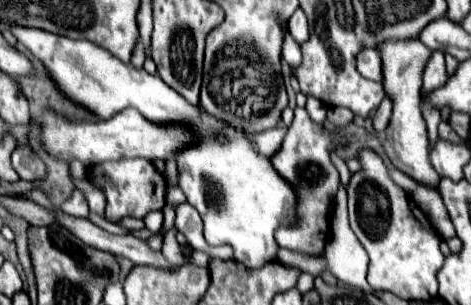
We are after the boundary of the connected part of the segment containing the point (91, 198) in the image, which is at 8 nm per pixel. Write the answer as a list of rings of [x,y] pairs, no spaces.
[[[83,178],[83,180],[75,180],[75,188],[83,192],[87,204],[89,204],[89,210],[95,212],[95,214],[99,214],[99,216],[103,216],[103,210],[105,210],[105,196],[103,196],[93,184],[89,184],[85,178]]]

